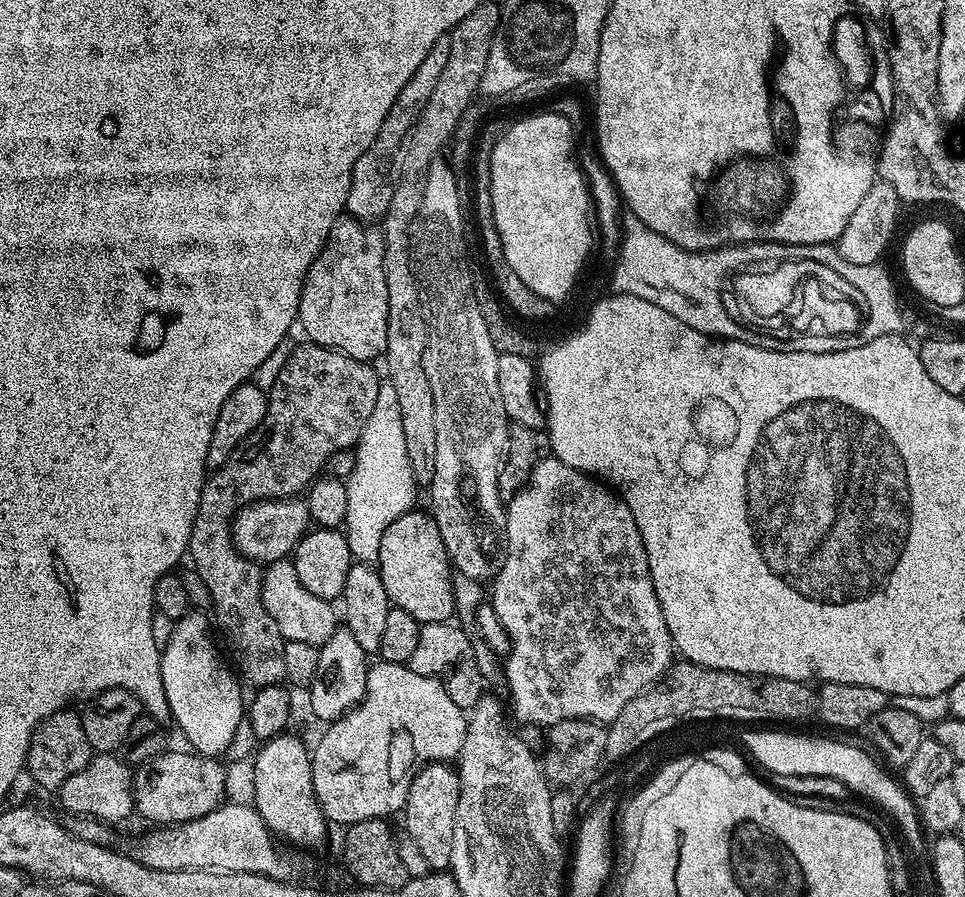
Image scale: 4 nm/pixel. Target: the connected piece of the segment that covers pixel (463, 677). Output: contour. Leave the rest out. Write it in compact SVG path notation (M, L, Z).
M456 622L422 624L418 634L418 646L415 647L414 654L410 654L407 666L414 670L414 674L441 677L450 698L454 698L460 708L470 710L485 695L486 681L481 678L478 662L474 658L473 637L468 637L459 626L461 627Z

